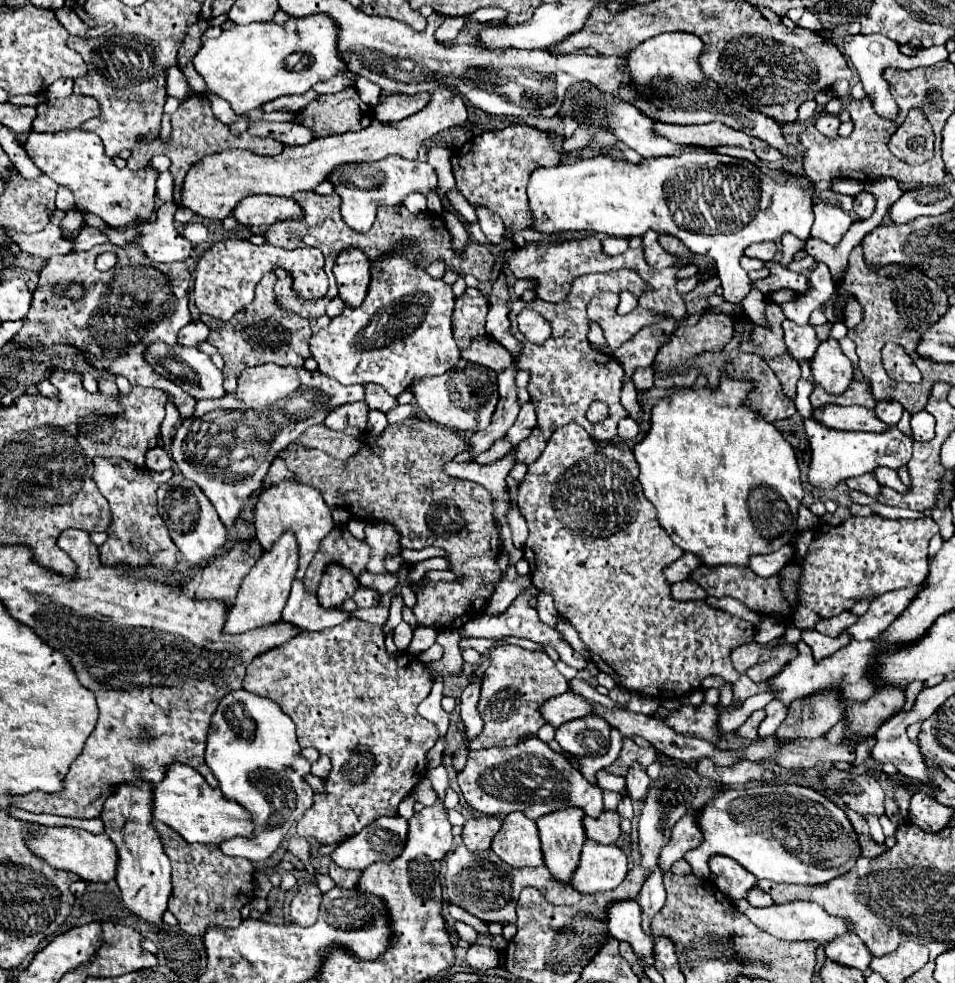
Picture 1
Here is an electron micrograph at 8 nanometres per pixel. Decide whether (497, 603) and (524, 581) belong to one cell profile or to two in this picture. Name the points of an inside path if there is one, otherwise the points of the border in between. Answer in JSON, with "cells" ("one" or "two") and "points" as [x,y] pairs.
{"cells":"one","points":[[510,594]]}

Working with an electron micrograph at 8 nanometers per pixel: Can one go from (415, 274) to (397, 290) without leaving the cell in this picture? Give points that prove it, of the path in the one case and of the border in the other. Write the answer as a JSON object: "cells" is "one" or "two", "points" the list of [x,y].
{"cells":"one","points":[[402,289]]}

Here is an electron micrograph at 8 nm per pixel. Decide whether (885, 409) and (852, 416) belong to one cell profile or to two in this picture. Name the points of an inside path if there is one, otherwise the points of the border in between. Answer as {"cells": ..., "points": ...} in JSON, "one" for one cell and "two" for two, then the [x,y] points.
{"cells":"two","points":[[874,409],[876,416],[878,416],[878,418],[882,420],[882,422],[885,422],[886,424],[888,424],[888,426],[891,427]]}

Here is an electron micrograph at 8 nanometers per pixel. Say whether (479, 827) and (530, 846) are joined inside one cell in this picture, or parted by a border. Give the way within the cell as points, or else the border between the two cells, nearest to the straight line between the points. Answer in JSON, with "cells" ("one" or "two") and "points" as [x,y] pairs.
{"cells":"two","points":[[491,849],[492,840],[494,839],[494,836],[496,836],[496,834],[498,834],[498,832],[500,831],[503,822],[503,817]]}

